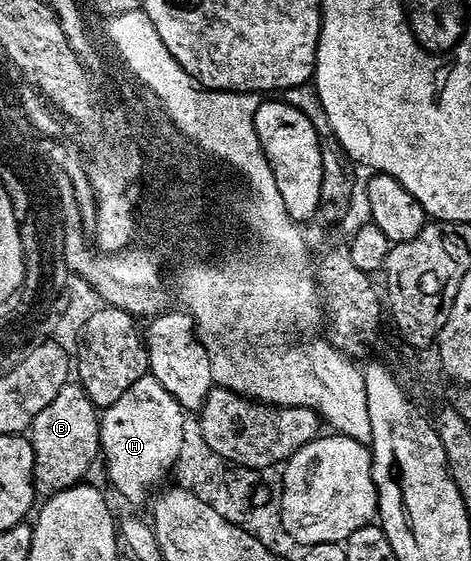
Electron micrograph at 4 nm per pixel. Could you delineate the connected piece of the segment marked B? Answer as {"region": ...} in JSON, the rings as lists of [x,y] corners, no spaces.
{"region":[[[78,382],[66,383],[60,394],[36,414],[28,429],[28,439],[34,451],[34,491],[39,497],[55,496],[60,490],[83,483],[91,475],[91,468],[100,456],[99,419],[99,409]]]}

